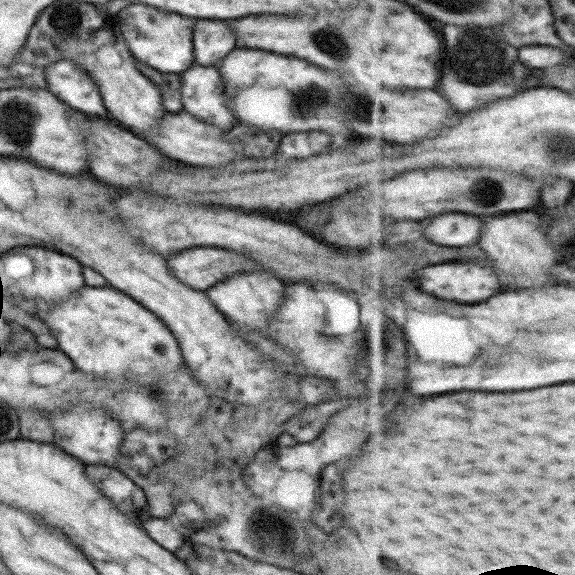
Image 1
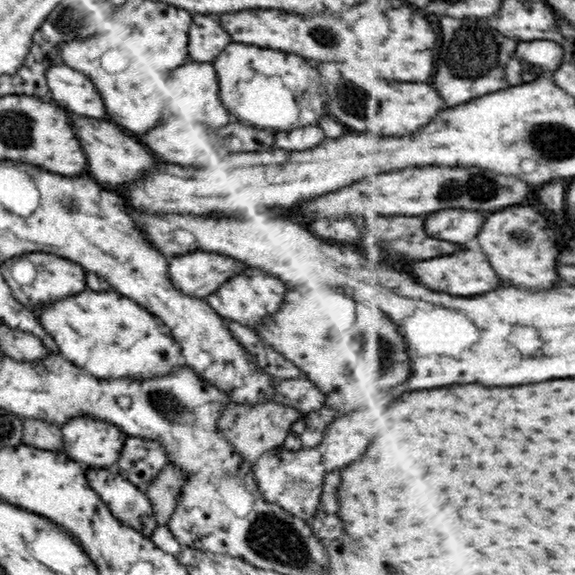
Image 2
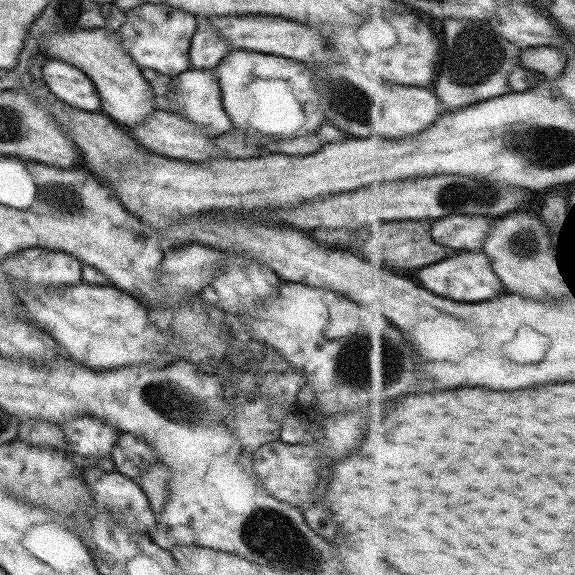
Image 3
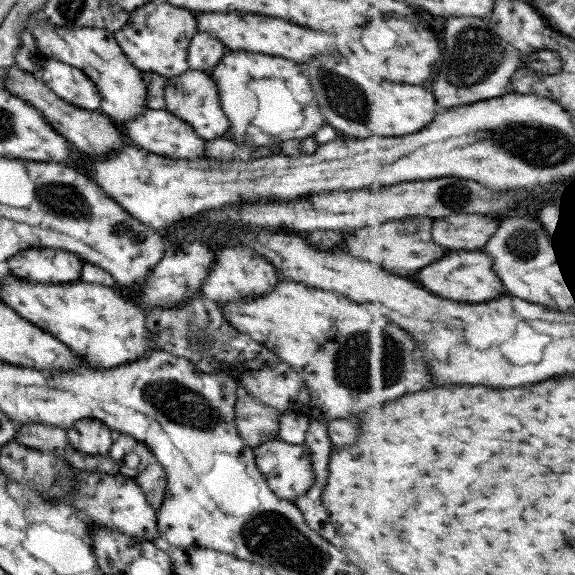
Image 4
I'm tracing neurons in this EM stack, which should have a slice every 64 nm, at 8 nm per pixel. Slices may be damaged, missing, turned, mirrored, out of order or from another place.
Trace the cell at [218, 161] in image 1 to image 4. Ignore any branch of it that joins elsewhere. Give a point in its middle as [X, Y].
[156, 131]

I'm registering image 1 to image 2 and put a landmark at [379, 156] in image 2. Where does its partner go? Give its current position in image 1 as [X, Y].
[382, 161]

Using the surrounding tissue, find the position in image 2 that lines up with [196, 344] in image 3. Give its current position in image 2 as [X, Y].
[199, 349]

